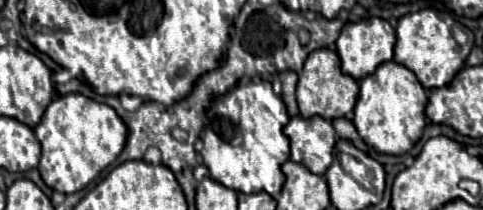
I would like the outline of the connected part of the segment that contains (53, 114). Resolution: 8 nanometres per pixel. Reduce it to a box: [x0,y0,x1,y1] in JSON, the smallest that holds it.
[35,94,127,194]

